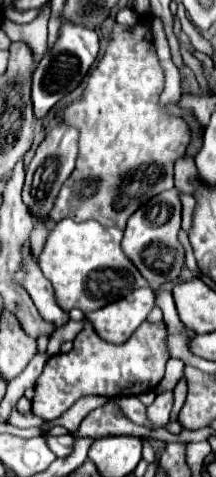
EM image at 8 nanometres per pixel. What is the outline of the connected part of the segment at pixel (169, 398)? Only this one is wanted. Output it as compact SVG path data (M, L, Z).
M163 391L147 407L147 417L155 427L163 427L169 421L171 409L173 409L173 391Z

